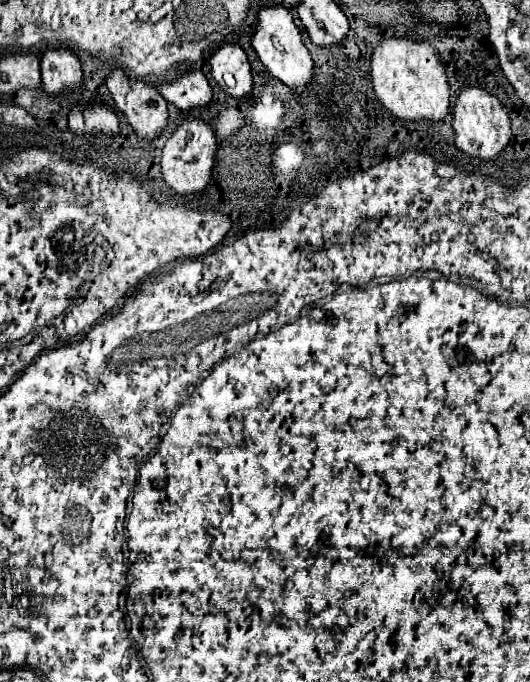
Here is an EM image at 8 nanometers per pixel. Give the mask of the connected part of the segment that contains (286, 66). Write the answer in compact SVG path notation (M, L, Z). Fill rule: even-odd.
M274 5L274 7L260 9L258 27L252 37L252 45L254 45L260 61L266 65L266 69L276 79L280 79L284 85L288 85L296 93L308 91L310 83L314 81L314 63L312 63L312 57L310 57L306 45L302 43L300 29L294 25L292 15L284 7Z

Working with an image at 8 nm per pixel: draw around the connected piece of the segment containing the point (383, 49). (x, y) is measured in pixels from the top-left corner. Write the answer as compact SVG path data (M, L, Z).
M402 37L382 39L372 55L372 85L378 101L390 111L392 119L410 121L444 121L450 113L450 93L444 67L438 53L428 43L414 43Z

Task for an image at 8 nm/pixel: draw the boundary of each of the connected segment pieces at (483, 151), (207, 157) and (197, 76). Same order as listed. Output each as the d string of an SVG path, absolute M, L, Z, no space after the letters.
M478 87L464 89L460 93L454 107L454 131L456 131L456 147L468 157L482 159L482 161L494 161L502 157L512 135L506 107L488 91L478 89Z
M184 121L170 137L170 141L166 141L164 145L162 179L180 197L200 195L208 189L212 181L214 155L216 155L216 137L212 127L208 127L208 123L202 121Z
M190 71L178 77L174 83L158 87L166 101L172 101L182 111L192 111L212 103L212 87L202 71Z

